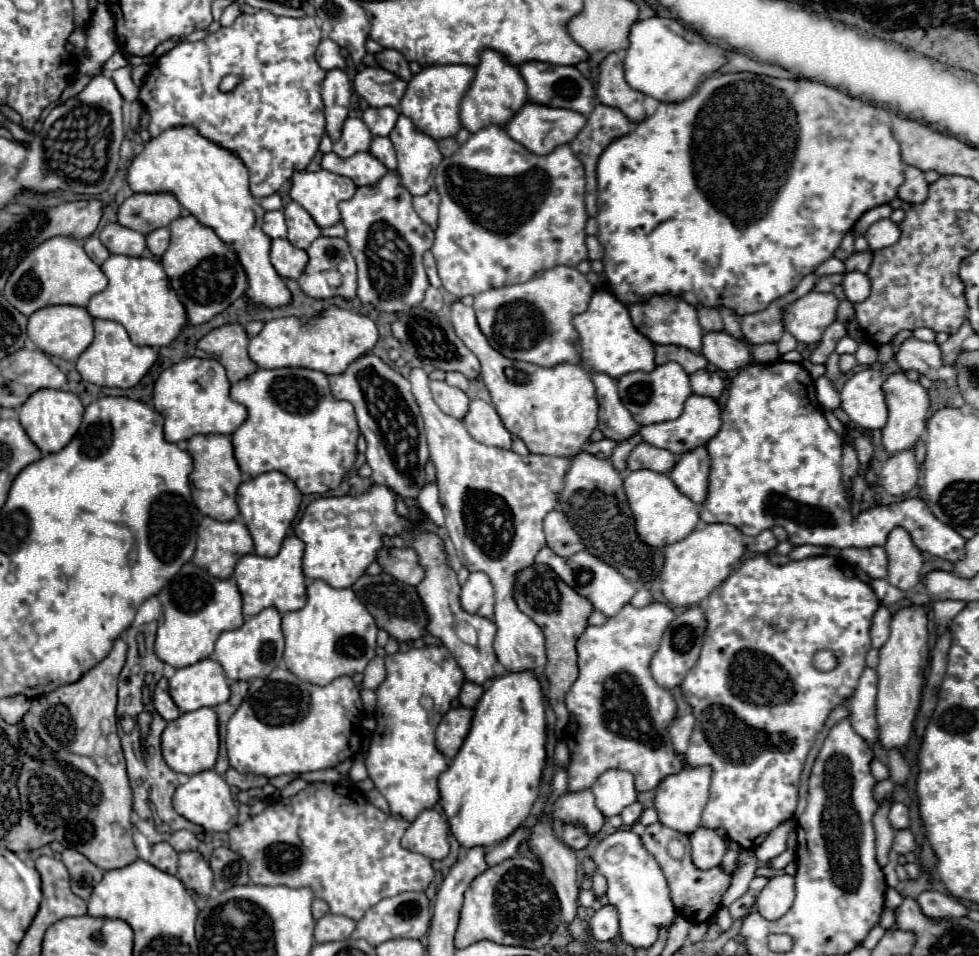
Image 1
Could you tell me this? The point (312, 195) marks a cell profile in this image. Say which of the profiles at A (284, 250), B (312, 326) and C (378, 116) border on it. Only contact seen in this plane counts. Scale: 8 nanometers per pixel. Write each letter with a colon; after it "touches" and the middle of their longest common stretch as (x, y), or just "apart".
A: apart
B: apart
C: apart

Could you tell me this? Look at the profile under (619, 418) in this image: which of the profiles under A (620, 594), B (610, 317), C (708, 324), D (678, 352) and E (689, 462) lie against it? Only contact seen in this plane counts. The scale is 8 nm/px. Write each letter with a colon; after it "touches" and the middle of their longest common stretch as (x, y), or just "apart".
A: apart
B: touches (605, 373)
C: apart
D: apart
E: apart

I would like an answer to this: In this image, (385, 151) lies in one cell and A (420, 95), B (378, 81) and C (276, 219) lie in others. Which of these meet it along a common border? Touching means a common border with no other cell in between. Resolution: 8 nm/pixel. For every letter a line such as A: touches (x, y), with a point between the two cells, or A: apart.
A: apart
B: apart
C: apart

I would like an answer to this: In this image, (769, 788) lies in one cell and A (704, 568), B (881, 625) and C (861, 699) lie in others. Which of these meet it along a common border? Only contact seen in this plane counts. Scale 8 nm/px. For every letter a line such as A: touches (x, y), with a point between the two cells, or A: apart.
A: touches (724, 579)
B: touches (870, 627)
C: touches (857, 683)

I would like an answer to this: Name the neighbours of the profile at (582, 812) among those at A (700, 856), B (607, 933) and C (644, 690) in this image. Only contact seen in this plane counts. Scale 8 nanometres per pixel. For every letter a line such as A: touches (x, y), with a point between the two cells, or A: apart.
A: apart
B: apart
C: touches (579, 791)

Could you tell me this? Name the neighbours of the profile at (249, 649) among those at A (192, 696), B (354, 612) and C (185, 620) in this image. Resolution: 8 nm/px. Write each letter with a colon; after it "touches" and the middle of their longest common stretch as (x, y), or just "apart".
A: touches (222, 668)
B: touches (283, 637)
C: touches (226, 631)

